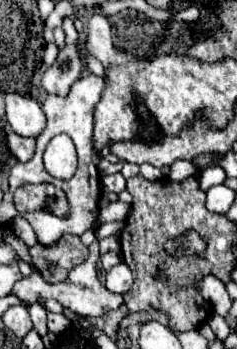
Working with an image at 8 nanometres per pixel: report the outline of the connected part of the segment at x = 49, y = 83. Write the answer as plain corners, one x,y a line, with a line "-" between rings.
73,17
63,21
63,31
65,31
65,47
59,51
55,63
41,77
41,87
47,93
55,95
67,95
69,87
81,77
81,71
85,67
79,33
73,27

